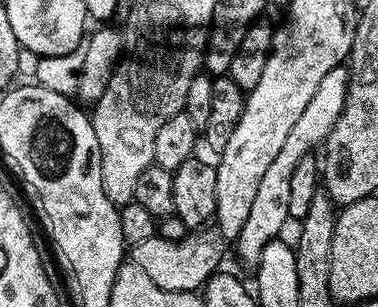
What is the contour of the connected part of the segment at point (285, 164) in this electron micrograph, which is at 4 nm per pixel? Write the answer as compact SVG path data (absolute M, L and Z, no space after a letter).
M345 66L332 69L332 73L324 76L324 81L320 81L320 89L312 96L312 101L304 105L304 113L300 113L300 118L296 125L288 133L288 138L284 140L284 146L280 149L280 154L268 165L264 177L260 181L260 186L256 188L256 197L252 201L252 209L248 212L248 221L244 221L244 229L240 229L236 240L238 255L250 266L250 269L257 268L260 257L264 253L264 245L275 242L282 231L285 223L291 222L288 213L288 200L290 187L292 185L292 172L296 170L296 165L309 154L314 146L325 144L328 133L332 125L340 117L344 109L346 100L346 90L350 84L350 73Z

